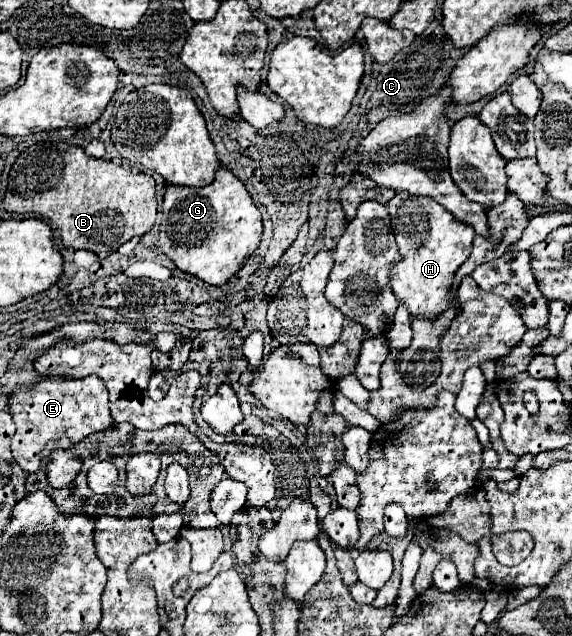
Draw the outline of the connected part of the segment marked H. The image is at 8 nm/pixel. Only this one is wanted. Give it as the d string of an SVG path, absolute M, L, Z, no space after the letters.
M396 193L386 207L402 255L400 265L392 269L390 287L396 299L408 307L408 313L412 317L436 319L440 313L452 307L450 289L454 283L454 275L458 267L470 257L472 239L476 233L470 225L454 221L452 213L448 213L430 197Z

